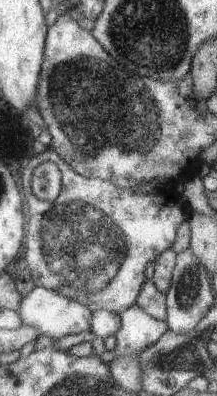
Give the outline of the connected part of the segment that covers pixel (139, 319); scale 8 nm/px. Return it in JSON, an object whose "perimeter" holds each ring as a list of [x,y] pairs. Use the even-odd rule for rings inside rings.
{"perimeter":[[[136,303],[118,316],[122,324],[116,333],[114,350],[117,357],[140,354],[170,329],[166,321],[151,317]]]}

